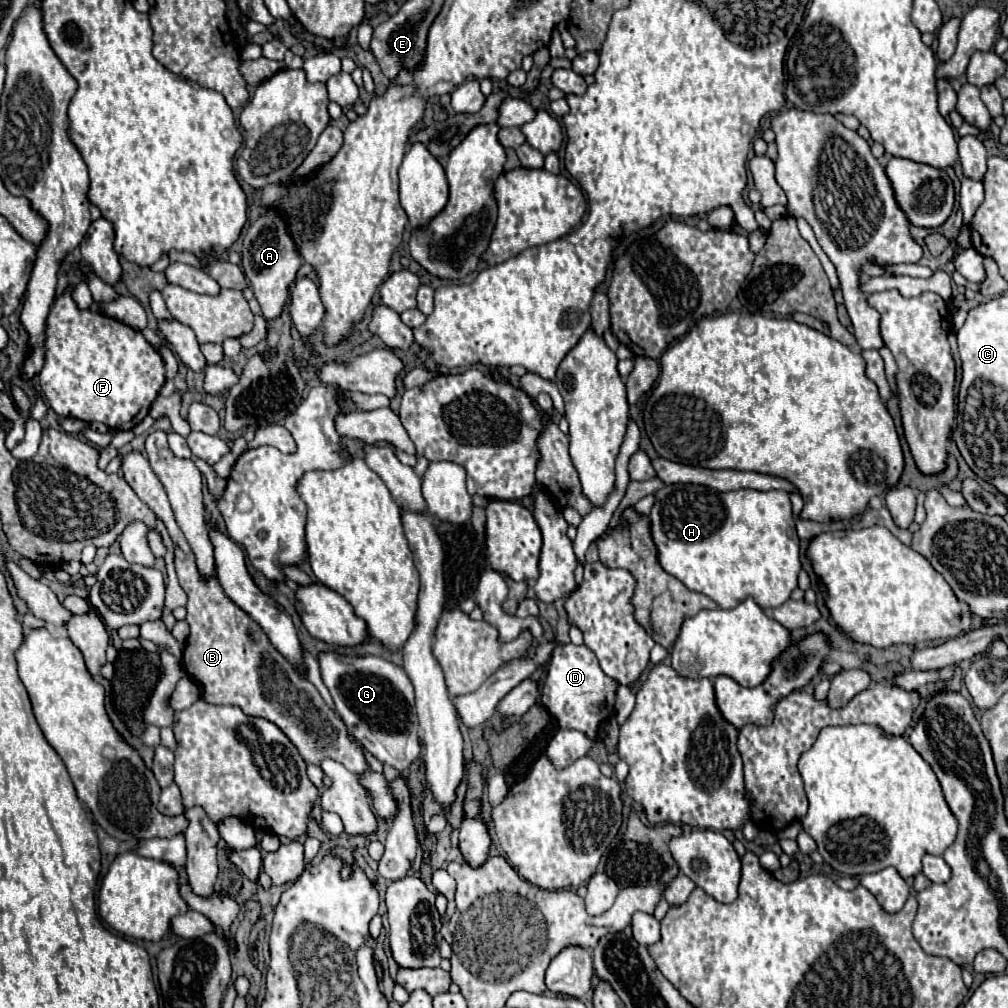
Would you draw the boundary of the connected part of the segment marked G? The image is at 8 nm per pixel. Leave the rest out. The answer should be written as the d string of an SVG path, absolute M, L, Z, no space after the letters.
M323 652L319 656L321 676L329 688L337 712L347 730L373 754L379 762L389 764L397 772L407 772L421 754L419 720L413 700L413 684L401 666L377 656L339 656Z

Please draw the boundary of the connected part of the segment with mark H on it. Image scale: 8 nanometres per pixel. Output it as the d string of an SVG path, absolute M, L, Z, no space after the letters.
M671 484L655 492L657 500L649 514L651 532L659 548L659 564L665 572L681 580L689 590L701 592L715 600L719 608L735 608L745 598L753 598L763 610L777 608L789 600L797 588L797 576L801 570L799 560L799 536L791 514L789 494L783 490L735 490L717 492L697 484Z

